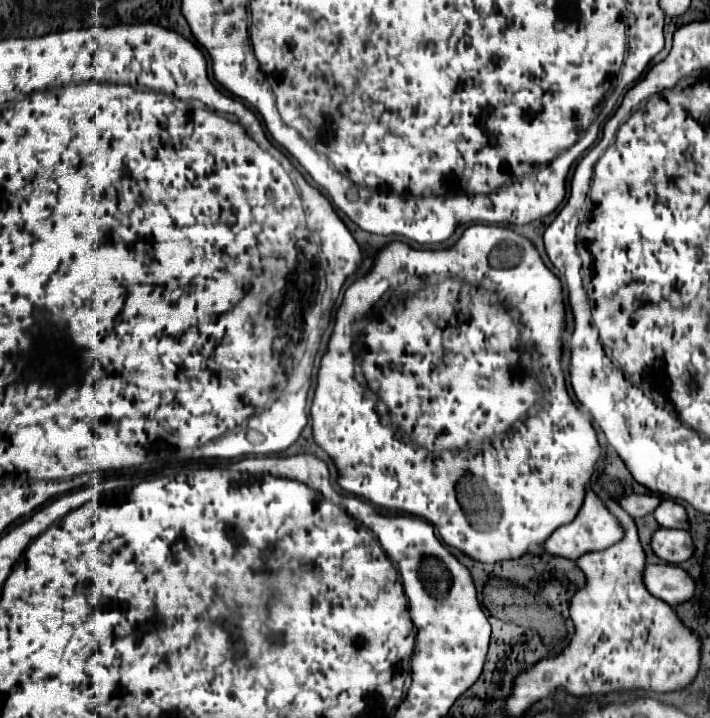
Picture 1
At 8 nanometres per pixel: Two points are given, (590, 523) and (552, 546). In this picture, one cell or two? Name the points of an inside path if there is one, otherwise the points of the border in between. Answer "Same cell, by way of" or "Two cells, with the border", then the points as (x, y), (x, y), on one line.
Same cell, by way of (571, 531)

